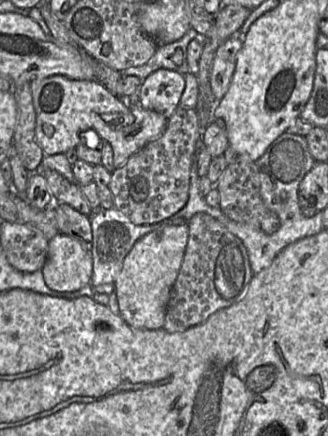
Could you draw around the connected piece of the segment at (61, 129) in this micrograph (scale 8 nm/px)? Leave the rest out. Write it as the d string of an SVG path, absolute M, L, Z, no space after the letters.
M53 75L30 82L36 112L36 140L45 155L65 154L82 142L81 134L94 130L113 149L115 169L166 130L168 119L160 113L140 106L128 106L120 97L111 94L101 83L92 80L73 80Z

